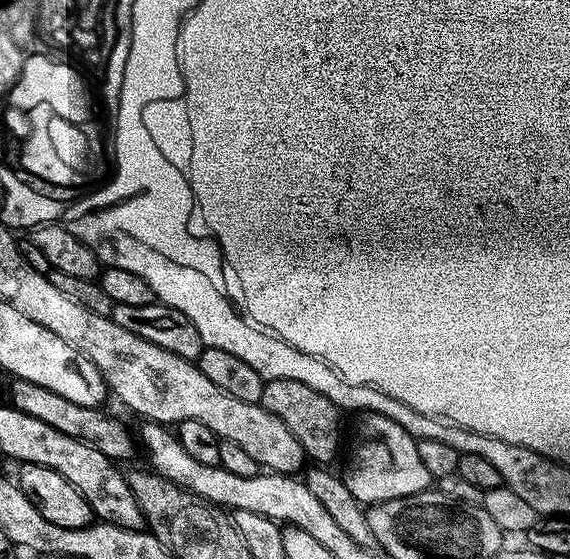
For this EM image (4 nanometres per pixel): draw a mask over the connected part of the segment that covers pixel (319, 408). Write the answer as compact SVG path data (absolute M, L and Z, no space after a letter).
M270 379L263 389L260 405L265 407L275 417L279 417L287 425L287 429L295 435L302 446L304 454L314 459L314 464L329 465L337 455L337 446L341 443L342 412L323 393L315 393L308 385L300 381L283 381Z

